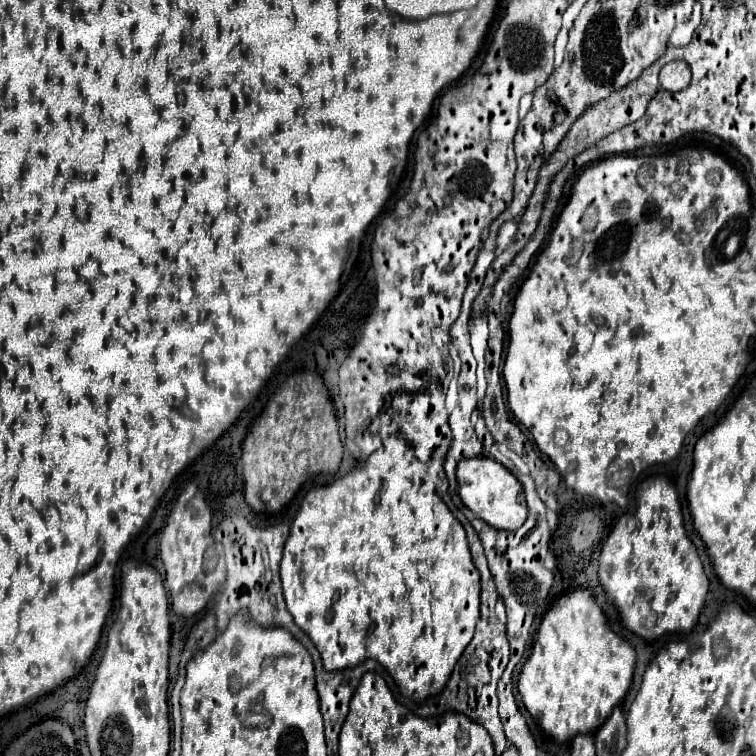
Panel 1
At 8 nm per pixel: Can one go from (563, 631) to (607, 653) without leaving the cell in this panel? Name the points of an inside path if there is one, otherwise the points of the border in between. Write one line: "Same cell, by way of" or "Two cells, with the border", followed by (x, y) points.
Same cell, by way of (585, 644)

